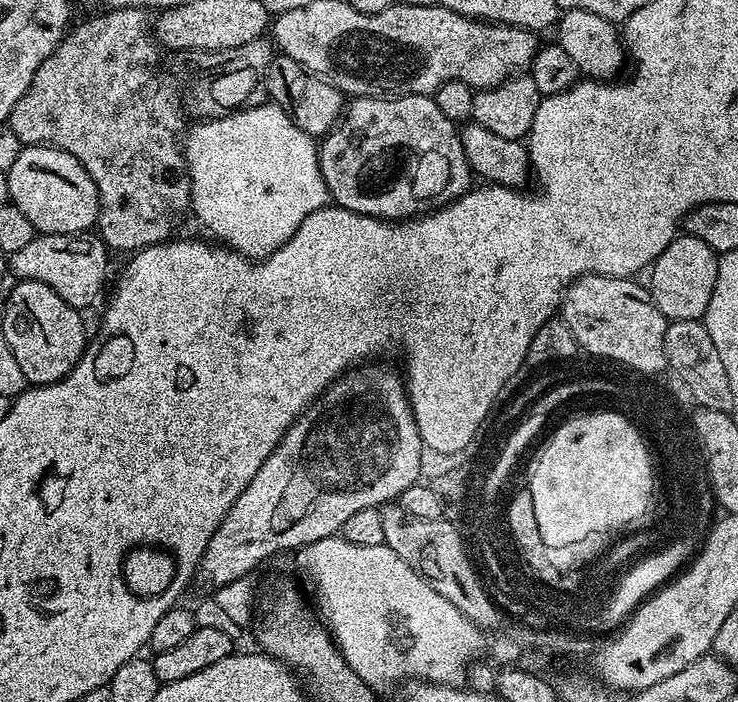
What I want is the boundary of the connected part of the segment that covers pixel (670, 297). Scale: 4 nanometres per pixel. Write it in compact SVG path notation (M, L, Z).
M691 234L677 235L676 239L658 254L650 266L652 301L658 306L664 319L703 321L706 306L710 306L710 294L714 294L714 282L718 282L718 254L702 238Z

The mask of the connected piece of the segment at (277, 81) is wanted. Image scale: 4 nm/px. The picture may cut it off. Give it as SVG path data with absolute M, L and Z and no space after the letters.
M273 55L266 77L266 92L271 103L283 108L291 116L294 123L313 138L323 138L340 123L341 115L346 107L346 96L335 86L302 67L294 58Z

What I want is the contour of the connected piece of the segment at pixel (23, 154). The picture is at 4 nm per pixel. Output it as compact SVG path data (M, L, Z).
M47 146L21 147L18 162L14 162L14 166L10 166L8 175L12 181L10 186L11 203L16 204L18 210L22 210L22 214L26 214L26 218L30 218L37 233L45 236L54 234L74 236L87 233L91 229L88 227L91 224L93 227L99 221L100 199L94 178L90 178L90 174L86 174L86 170L82 166L82 162L78 162L78 158L66 154L62 149Z

